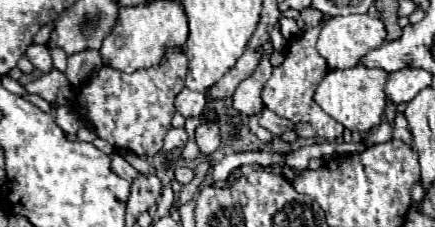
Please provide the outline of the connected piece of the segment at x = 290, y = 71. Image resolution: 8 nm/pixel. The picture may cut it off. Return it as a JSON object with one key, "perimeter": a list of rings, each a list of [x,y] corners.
{"perimeter":[[[321,24],[307,32],[301,32],[299,36],[295,36],[289,42],[289,50],[285,52],[285,62],[281,66],[273,68],[271,78],[263,86],[263,104],[265,104],[265,108],[273,110],[277,116],[295,120],[295,124],[297,122],[311,124],[321,138],[333,142],[343,136],[343,126],[339,122],[335,122],[331,116],[327,116],[313,100],[315,88],[319,86],[321,78],[327,74],[327,64],[325,64],[325,60],[321,60],[321,56],[317,56],[317,50],[315,50],[319,28],[321,28]]]}

